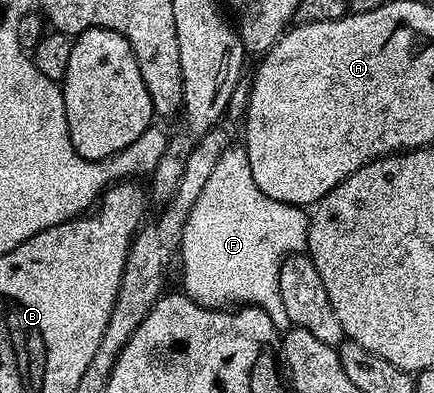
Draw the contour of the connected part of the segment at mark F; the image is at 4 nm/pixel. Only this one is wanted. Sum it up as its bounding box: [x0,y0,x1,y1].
[182,145,310,333]

